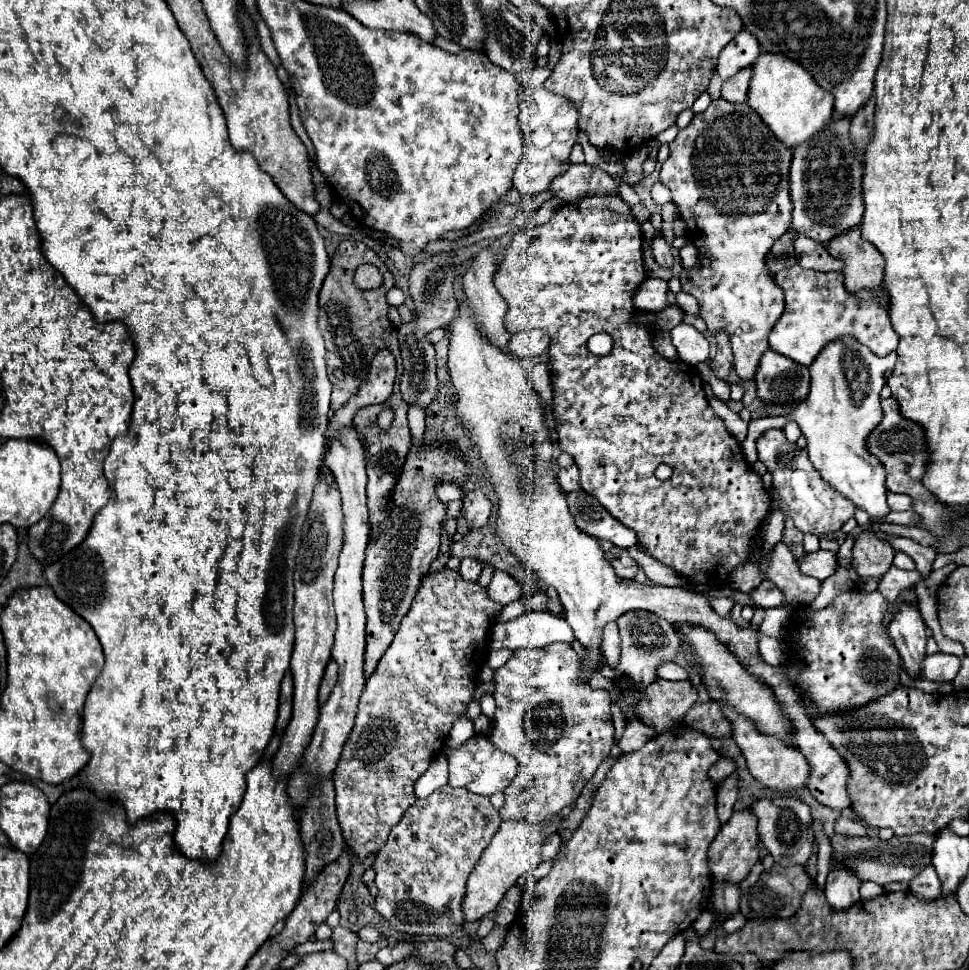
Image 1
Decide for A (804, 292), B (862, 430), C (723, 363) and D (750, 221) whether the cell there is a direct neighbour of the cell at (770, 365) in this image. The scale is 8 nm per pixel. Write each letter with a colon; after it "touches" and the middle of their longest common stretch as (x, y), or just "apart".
A: touches (788, 357)
B: touches (809, 383)
C: apart
D: touches (759, 363)

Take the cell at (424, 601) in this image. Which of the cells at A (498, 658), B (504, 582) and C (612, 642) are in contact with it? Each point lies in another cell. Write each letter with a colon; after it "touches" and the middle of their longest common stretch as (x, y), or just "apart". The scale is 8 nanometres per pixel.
A: touches (486, 657)
B: touches (492, 598)
C: apart

